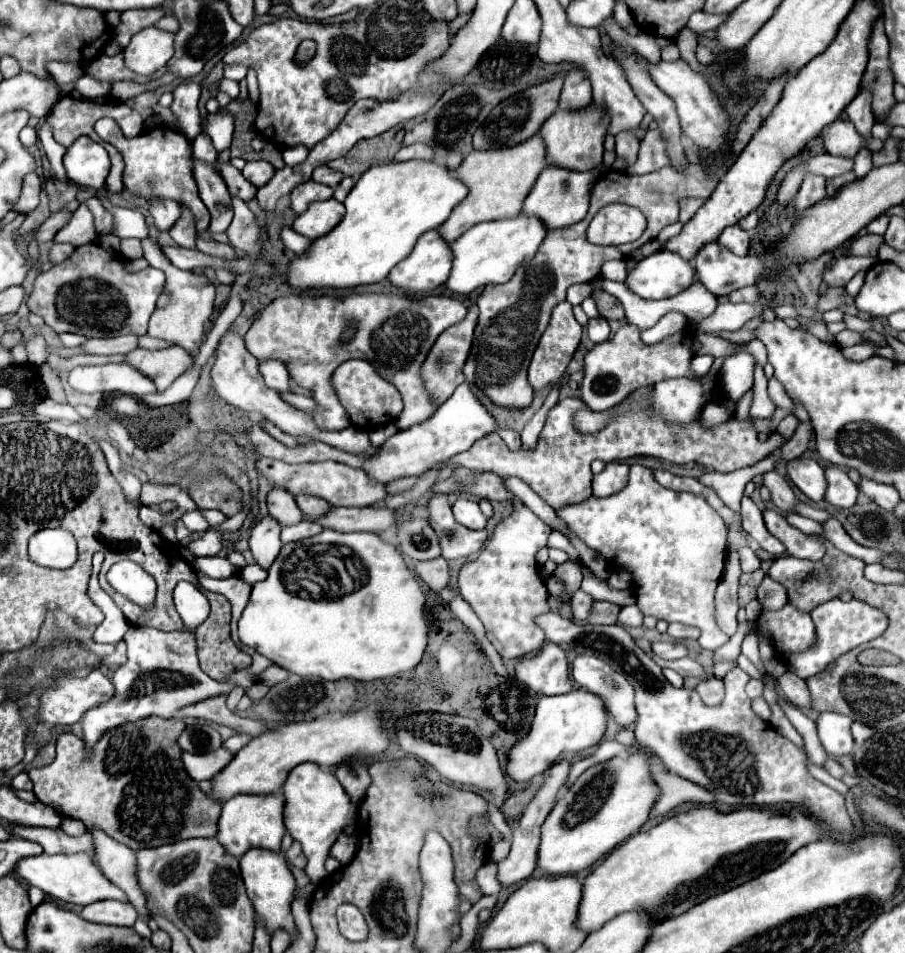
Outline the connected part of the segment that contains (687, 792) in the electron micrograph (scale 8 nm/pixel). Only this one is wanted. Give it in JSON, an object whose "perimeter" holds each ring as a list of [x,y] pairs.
{"perimeter":[[[653,771],[655,781],[661,785],[661,797],[653,807],[653,815],[667,815],[671,809],[685,801],[697,801],[701,805],[713,803],[711,795],[703,791],[703,787],[695,787],[695,783],[687,783],[669,771]]]}

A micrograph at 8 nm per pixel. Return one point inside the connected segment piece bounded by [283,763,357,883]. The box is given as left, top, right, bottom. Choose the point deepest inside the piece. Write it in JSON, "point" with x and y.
{"point":[317,810]}

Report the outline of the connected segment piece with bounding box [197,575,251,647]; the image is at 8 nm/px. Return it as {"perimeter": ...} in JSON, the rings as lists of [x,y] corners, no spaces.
{"perimeter":[[[197,575],[197,577],[199,577],[199,583],[201,583],[203,589],[207,589],[207,591],[215,591],[215,593],[221,593],[221,595],[225,595],[225,597],[231,601],[231,607],[233,607],[231,635],[233,635],[233,641],[241,647],[243,643],[241,643],[239,637],[237,637],[237,621],[239,621],[243,609],[245,609],[247,603],[249,603],[251,587],[249,587],[241,577],[237,577],[237,575],[235,575],[235,579],[229,577],[229,579],[225,579],[225,581],[223,581],[223,579],[215,581],[215,579],[205,577],[205,575]]]}

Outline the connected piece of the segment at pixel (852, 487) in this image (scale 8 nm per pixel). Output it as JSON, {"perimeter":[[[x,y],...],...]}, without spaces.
{"perimeter":[[[827,467],[825,469],[825,475],[827,475],[827,493],[825,493],[825,501],[829,501],[831,505],[835,507],[853,507],[857,503],[857,495],[859,495],[859,489],[857,485],[849,479],[849,475],[839,469],[839,467]]]}

